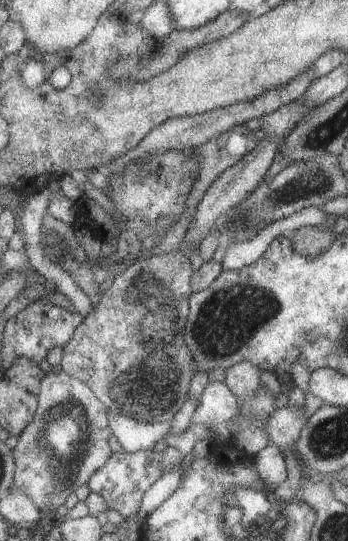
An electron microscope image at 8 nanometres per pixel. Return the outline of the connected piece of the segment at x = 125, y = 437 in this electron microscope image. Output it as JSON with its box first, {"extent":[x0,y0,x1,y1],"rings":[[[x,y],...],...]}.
{"extent":[110,411,171,452],"rings":[[[110,411],[110,424],[120,440],[122,450],[138,452],[156,450],[156,444],[170,434],[171,421],[148,423],[127,418],[122,413]]]}

